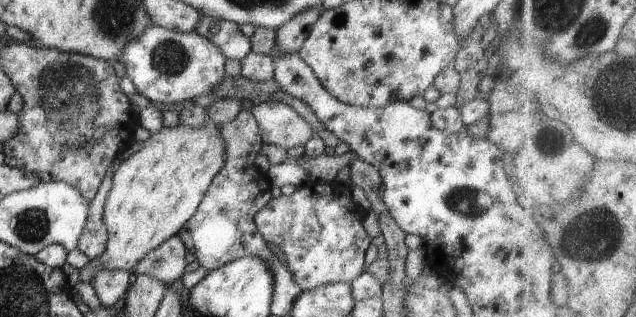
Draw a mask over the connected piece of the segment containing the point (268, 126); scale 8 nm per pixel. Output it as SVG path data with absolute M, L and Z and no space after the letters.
M271 99L253 105L250 109L259 123L260 137L264 144L288 149L305 145L315 134L304 118L288 104Z

